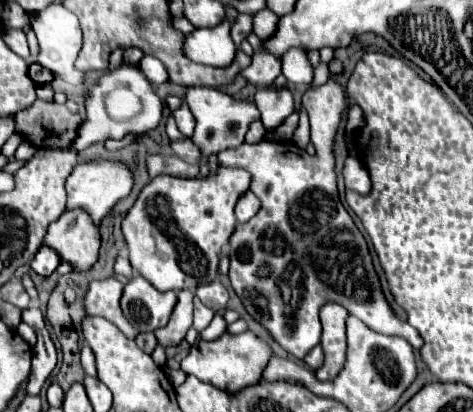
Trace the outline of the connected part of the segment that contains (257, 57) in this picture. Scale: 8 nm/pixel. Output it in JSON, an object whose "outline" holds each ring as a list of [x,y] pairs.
{"outline":[[[267,52],[253,54],[251,66],[241,70],[241,76],[259,88],[273,86],[273,80],[281,74],[281,60],[275,60],[275,56],[267,56]]]}

